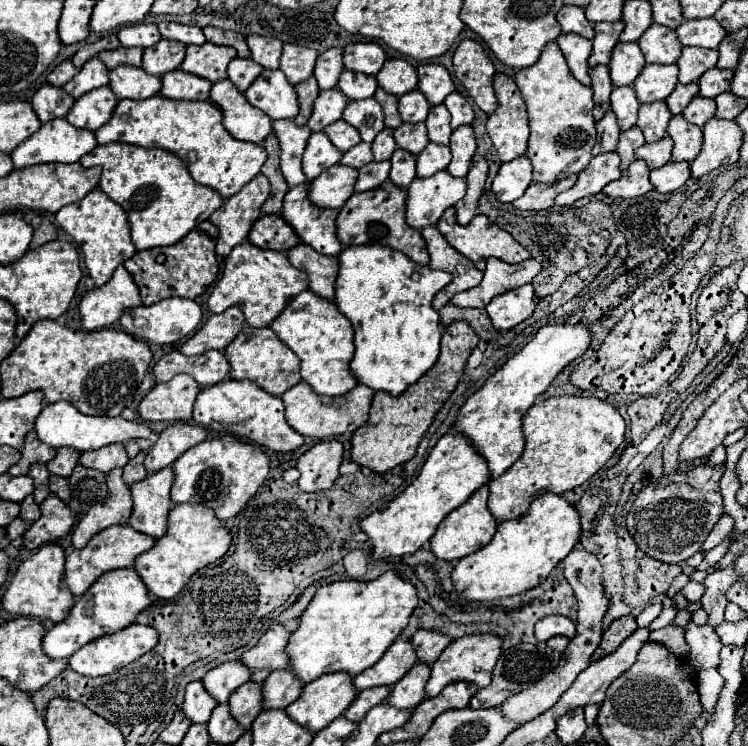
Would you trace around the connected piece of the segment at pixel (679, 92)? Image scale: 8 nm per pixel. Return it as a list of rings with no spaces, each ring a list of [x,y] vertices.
[[[691,82],[691,84],[677,84],[675,90],[671,92],[671,96],[665,100],[671,114],[681,114],[683,108],[697,96],[699,92],[699,84]]]

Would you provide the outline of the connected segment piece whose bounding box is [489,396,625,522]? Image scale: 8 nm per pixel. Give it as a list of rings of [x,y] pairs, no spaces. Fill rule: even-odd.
[[[553,396],[533,404],[523,416],[525,450],[521,458],[505,474],[489,482],[489,512],[497,522],[519,518],[543,490],[563,494],[581,486],[605,466],[623,442],[623,434],[625,420],[611,404],[599,398]]]

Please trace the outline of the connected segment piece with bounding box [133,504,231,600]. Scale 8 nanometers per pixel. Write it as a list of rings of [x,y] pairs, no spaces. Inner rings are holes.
[[[177,504],[169,512],[165,536],[161,536],[149,552],[137,556],[133,568],[155,598],[171,600],[183,590],[199,568],[219,560],[229,550],[229,544],[231,534],[223,522],[215,518],[211,508],[203,504]]]

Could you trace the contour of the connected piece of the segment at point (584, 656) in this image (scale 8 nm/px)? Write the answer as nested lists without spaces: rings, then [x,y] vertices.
[[[575,550],[573,554],[569,554],[569,556],[563,558],[561,566],[563,566],[567,582],[575,590],[577,602],[579,602],[577,634],[575,634],[575,638],[571,638],[571,644],[567,646],[567,650],[565,650],[565,654],[563,654],[563,658],[561,658],[561,662],[559,662],[559,666],[555,670],[551,670],[545,678],[541,678],[531,688],[519,692],[517,696],[509,696],[509,700],[505,700],[505,704],[497,706],[507,720],[513,720],[517,724],[533,720],[535,716],[539,716],[545,710],[549,710],[555,704],[555,700],[573,684],[573,680],[591,664],[591,656],[593,656],[595,648],[601,642],[603,614],[607,610],[607,604],[609,604],[607,598],[605,598],[605,594],[603,594],[603,586],[601,586],[601,572],[603,572],[601,562],[593,554],[589,554],[585,550]]]

